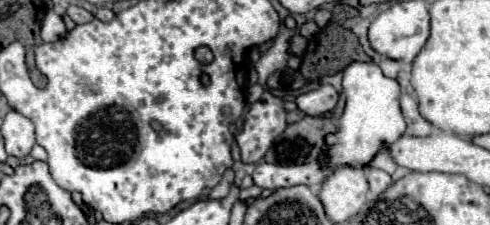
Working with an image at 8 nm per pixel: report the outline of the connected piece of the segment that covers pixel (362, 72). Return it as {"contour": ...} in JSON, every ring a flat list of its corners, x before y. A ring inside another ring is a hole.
{"contour":[[350,63,344,69,342,87,346,107,340,117,340,127,326,135,326,167,330,171,340,165,366,167,384,147,398,141,406,131,406,121,400,109,400,85,396,79,386,77,376,63]]}

